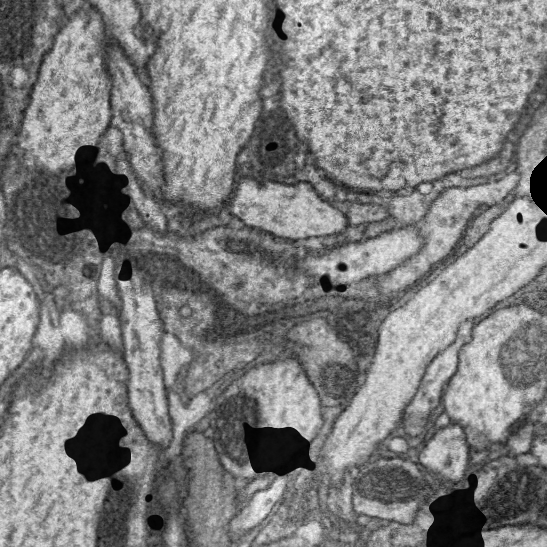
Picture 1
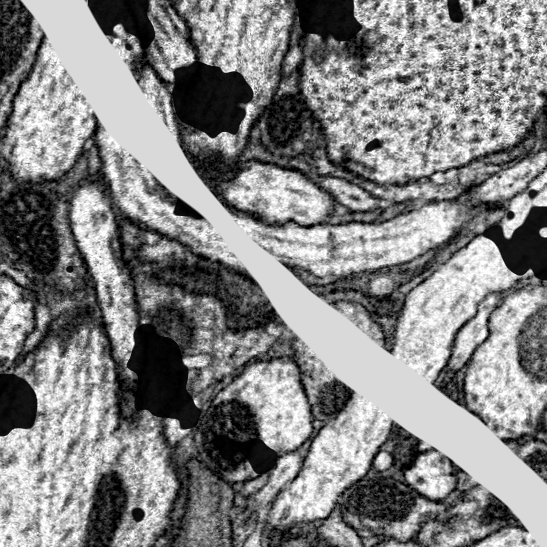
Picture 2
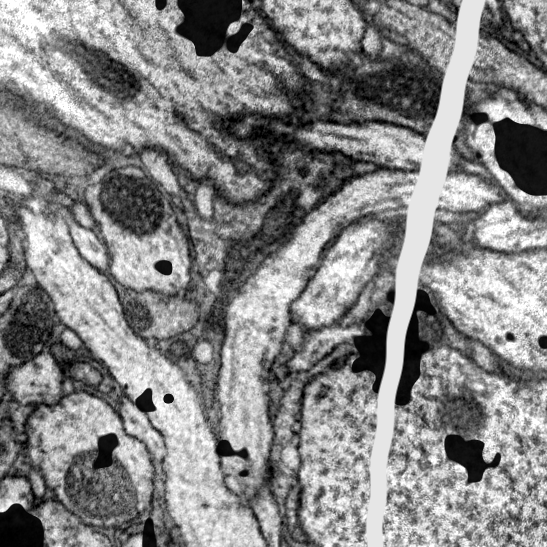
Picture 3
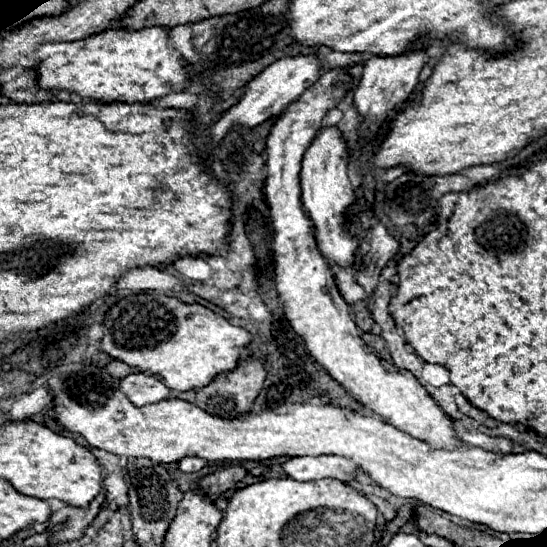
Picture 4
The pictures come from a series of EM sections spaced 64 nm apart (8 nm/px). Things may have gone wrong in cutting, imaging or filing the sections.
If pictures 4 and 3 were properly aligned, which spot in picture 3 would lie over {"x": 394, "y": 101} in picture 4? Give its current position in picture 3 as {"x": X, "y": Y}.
{"x": 490, "y": 249}

